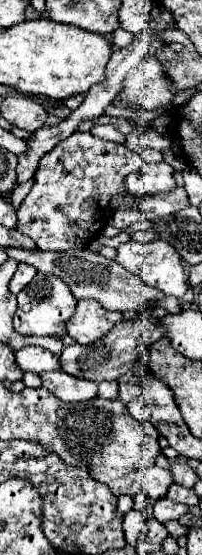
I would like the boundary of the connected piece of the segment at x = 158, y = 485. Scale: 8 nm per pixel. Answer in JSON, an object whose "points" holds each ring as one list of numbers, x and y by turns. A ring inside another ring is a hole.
{"points":[[152,466,144,472,144,492,148,492,148,496,152,500,158,500,158,498,164,498,170,484,172,484,172,474,170,470,164,470,164,468,158,468,158,466]]}

